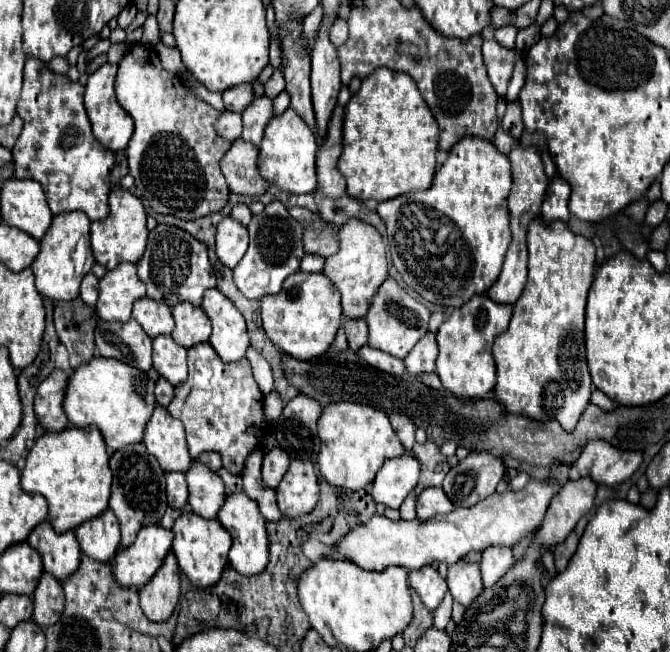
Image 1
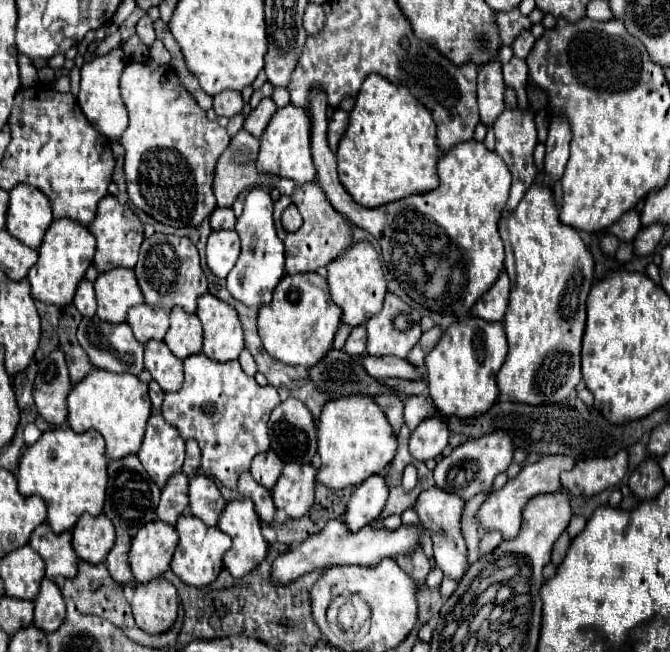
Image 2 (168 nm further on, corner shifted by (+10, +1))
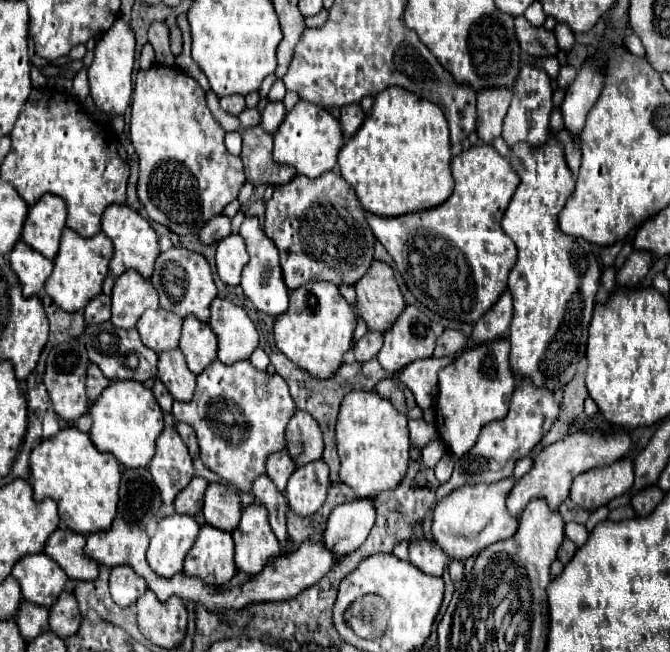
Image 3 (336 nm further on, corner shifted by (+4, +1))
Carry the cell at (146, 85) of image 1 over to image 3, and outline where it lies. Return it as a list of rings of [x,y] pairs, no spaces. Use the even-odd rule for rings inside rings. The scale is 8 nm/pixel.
[[[154,65],[148,71],[138,71],[132,99],[130,117],[130,141],[140,157],[140,177],[138,177],[138,197],[144,205],[148,217],[176,235],[198,233],[208,219],[220,215],[222,209],[238,197],[244,185],[242,159],[228,153],[224,145],[226,131],[212,117],[206,105],[206,93],[188,73],[176,67]]]

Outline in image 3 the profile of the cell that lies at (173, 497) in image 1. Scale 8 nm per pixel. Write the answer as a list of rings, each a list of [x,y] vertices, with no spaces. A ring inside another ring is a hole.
[[[194,477],[188,487],[176,497],[174,501],[174,511],[182,513],[182,515],[198,515],[202,509],[202,501],[204,501],[204,493],[206,493],[208,481],[202,477]]]

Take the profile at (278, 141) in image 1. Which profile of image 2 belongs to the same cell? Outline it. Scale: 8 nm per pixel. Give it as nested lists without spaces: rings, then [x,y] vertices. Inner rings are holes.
[[[286,105],[274,113],[266,131],[260,137],[260,153],[256,159],[260,173],[274,173],[278,177],[292,179],[296,185],[304,185],[316,179],[316,169],[310,155],[310,117],[306,109]]]

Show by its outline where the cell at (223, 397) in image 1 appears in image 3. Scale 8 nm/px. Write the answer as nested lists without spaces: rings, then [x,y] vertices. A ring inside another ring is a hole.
[[[220,361],[210,363],[198,375],[194,399],[190,403],[174,401],[172,407],[174,423],[188,423],[194,427],[200,447],[200,459],[204,461],[204,465],[242,493],[248,493],[252,489],[252,481],[266,473],[266,457],[284,449],[284,433],[288,421],[292,419],[292,413],[296,413],[296,405],[284,379],[278,373],[270,375],[266,371],[254,369],[250,361],[240,361],[234,365],[224,365]]]

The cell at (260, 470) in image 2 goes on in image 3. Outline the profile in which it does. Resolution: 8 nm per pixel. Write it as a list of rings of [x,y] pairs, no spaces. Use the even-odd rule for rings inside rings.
[[[284,451],[272,453],[268,457],[268,461],[266,461],[266,475],[274,481],[274,485],[278,487],[278,491],[284,491],[286,489],[286,483],[288,483],[290,475],[294,471],[296,471],[296,463]]]

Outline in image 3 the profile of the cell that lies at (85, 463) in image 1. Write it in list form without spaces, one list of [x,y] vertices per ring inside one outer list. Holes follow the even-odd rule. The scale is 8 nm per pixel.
[[[76,427],[62,429],[56,437],[44,439],[30,453],[30,473],[34,479],[36,499],[54,499],[58,503],[60,519],[68,529],[88,535],[94,531],[108,531],[116,517],[120,465],[110,453],[100,453],[88,433]]]

